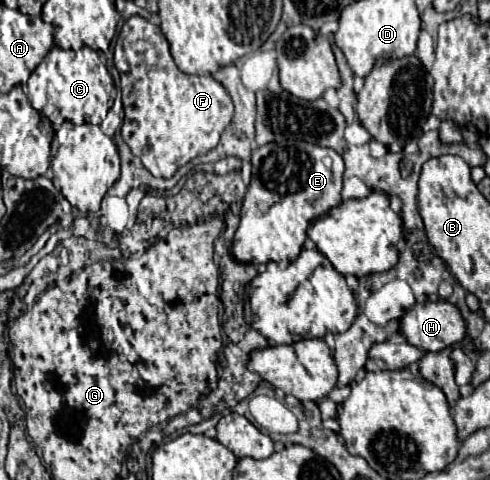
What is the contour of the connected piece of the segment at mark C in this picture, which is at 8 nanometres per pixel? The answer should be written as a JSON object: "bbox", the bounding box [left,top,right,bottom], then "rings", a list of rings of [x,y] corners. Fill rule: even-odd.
{"bbox":[27,47,113,133],"rings":[[[54,47],[27,81],[27,97],[31,105],[39,113],[49,117],[49,121],[55,127],[55,133],[61,129],[61,126],[57,127],[63,121],[71,121],[75,125],[101,123],[109,111],[111,89],[113,89],[113,77],[109,75],[107,67],[101,63],[99,55],[89,47],[83,47],[79,51],[63,51],[59,47]],[[49,85],[53,87],[53,93],[47,93],[51,89]]]}

